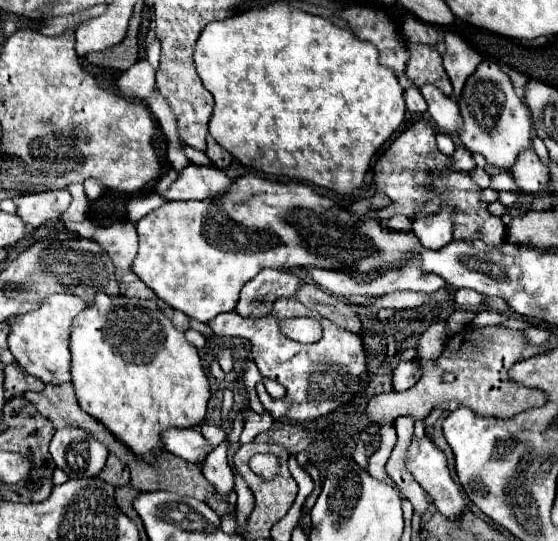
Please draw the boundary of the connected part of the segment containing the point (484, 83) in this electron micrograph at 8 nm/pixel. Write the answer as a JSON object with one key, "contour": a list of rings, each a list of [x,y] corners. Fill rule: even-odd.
{"contour":[[[482,62],[476,72],[466,80],[462,96],[458,98],[458,108],[462,116],[460,142],[470,152],[480,152],[488,164],[510,168],[516,162],[518,152],[532,146],[530,130],[532,120],[528,106],[514,94],[508,74],[504,74],[498,64]]]}

